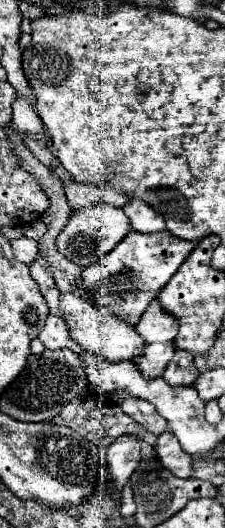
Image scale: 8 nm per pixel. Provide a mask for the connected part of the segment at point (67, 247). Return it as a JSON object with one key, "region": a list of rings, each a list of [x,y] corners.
{"region":[[[106,202],[88,206],[84,210],[72,212],[68,224],[56,238],[56,250],[66,256],[70,262],[76,262],[82,268],[92,266],[92,262],[98,262],[104,254],[112,252],[114,246],[130,232],[130,222],[122,208],[114,208]]]}

